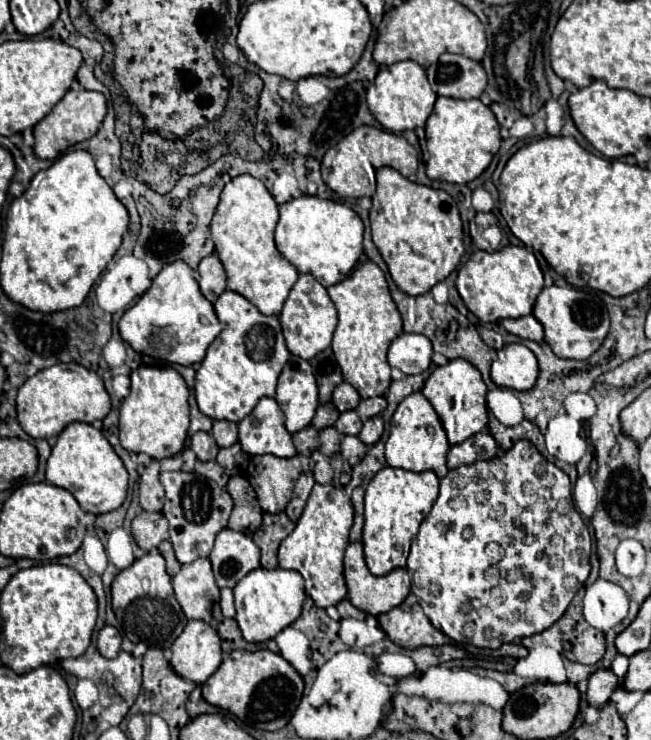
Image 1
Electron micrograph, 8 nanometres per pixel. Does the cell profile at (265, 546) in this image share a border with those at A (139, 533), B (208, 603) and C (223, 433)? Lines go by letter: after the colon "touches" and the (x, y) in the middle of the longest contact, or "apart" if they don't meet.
A: apart
B: apart
C: apart

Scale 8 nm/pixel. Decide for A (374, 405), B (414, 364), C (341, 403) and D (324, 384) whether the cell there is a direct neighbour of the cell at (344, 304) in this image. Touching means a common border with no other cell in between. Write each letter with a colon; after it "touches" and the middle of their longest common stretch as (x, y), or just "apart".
A: touches (373, 396)
B: touches (389, 348)
C: touches (353, 387)
D: touches (337, 362)

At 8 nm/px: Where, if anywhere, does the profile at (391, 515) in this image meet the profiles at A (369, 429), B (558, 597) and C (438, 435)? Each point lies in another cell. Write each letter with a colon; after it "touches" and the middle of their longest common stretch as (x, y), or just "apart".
A: apart
B: touches (421, 522)
C: touches (414, 471)

